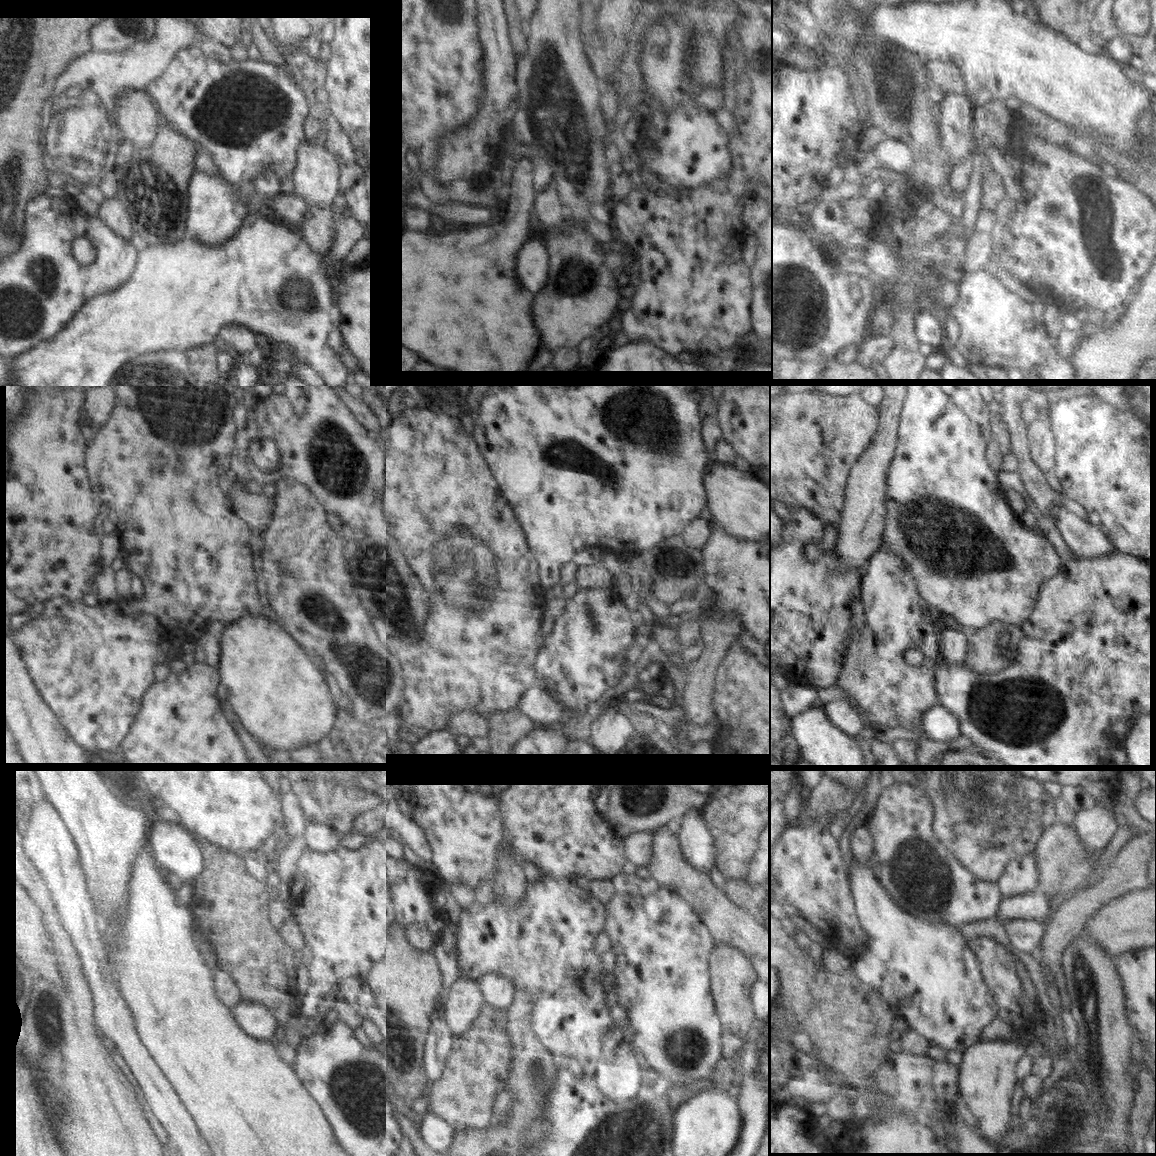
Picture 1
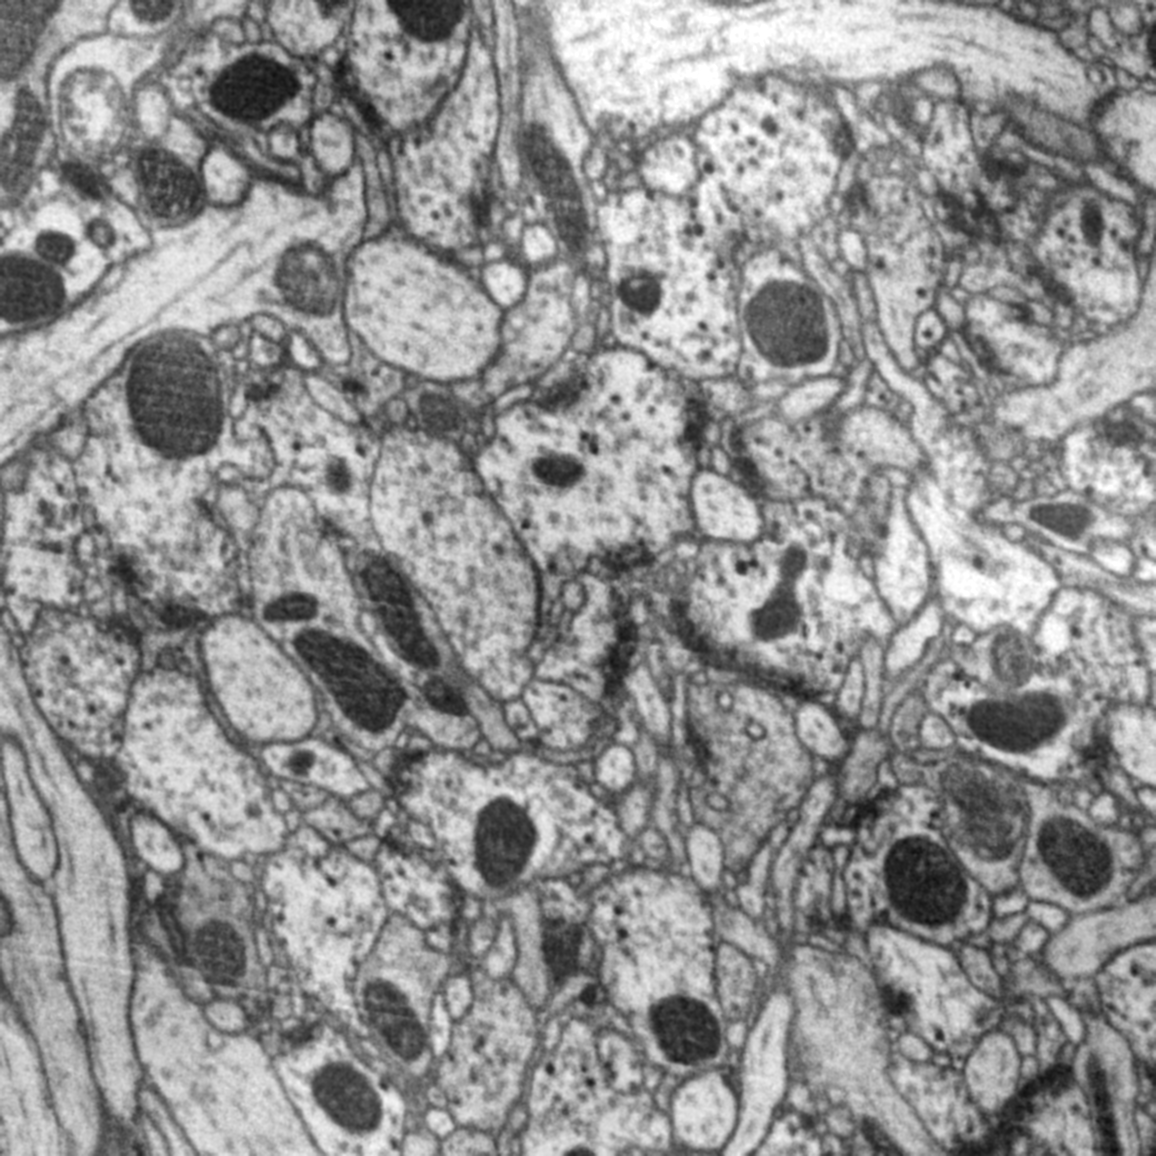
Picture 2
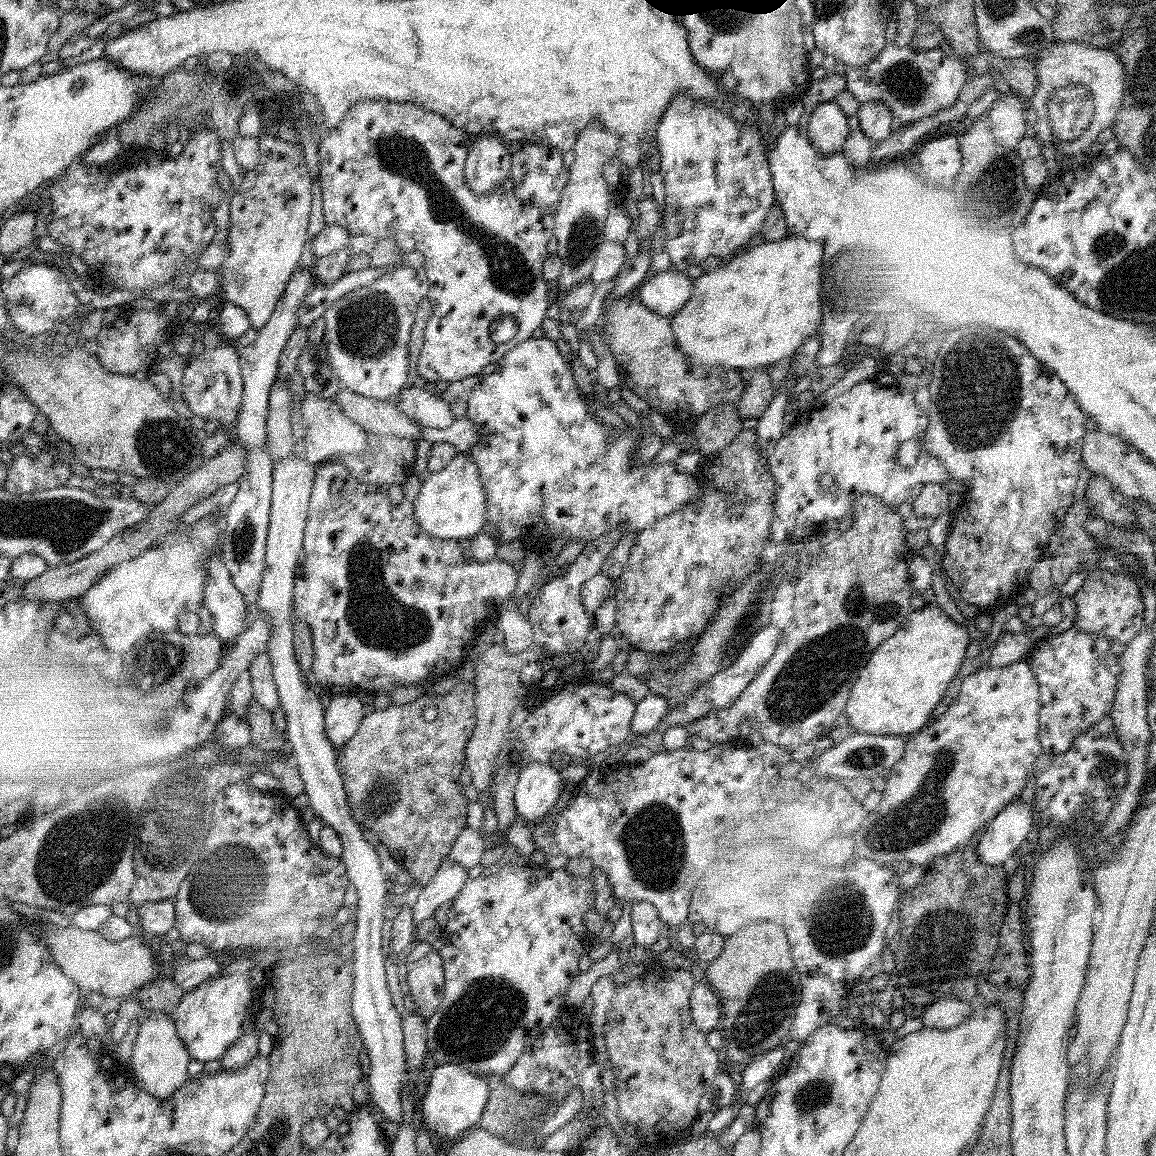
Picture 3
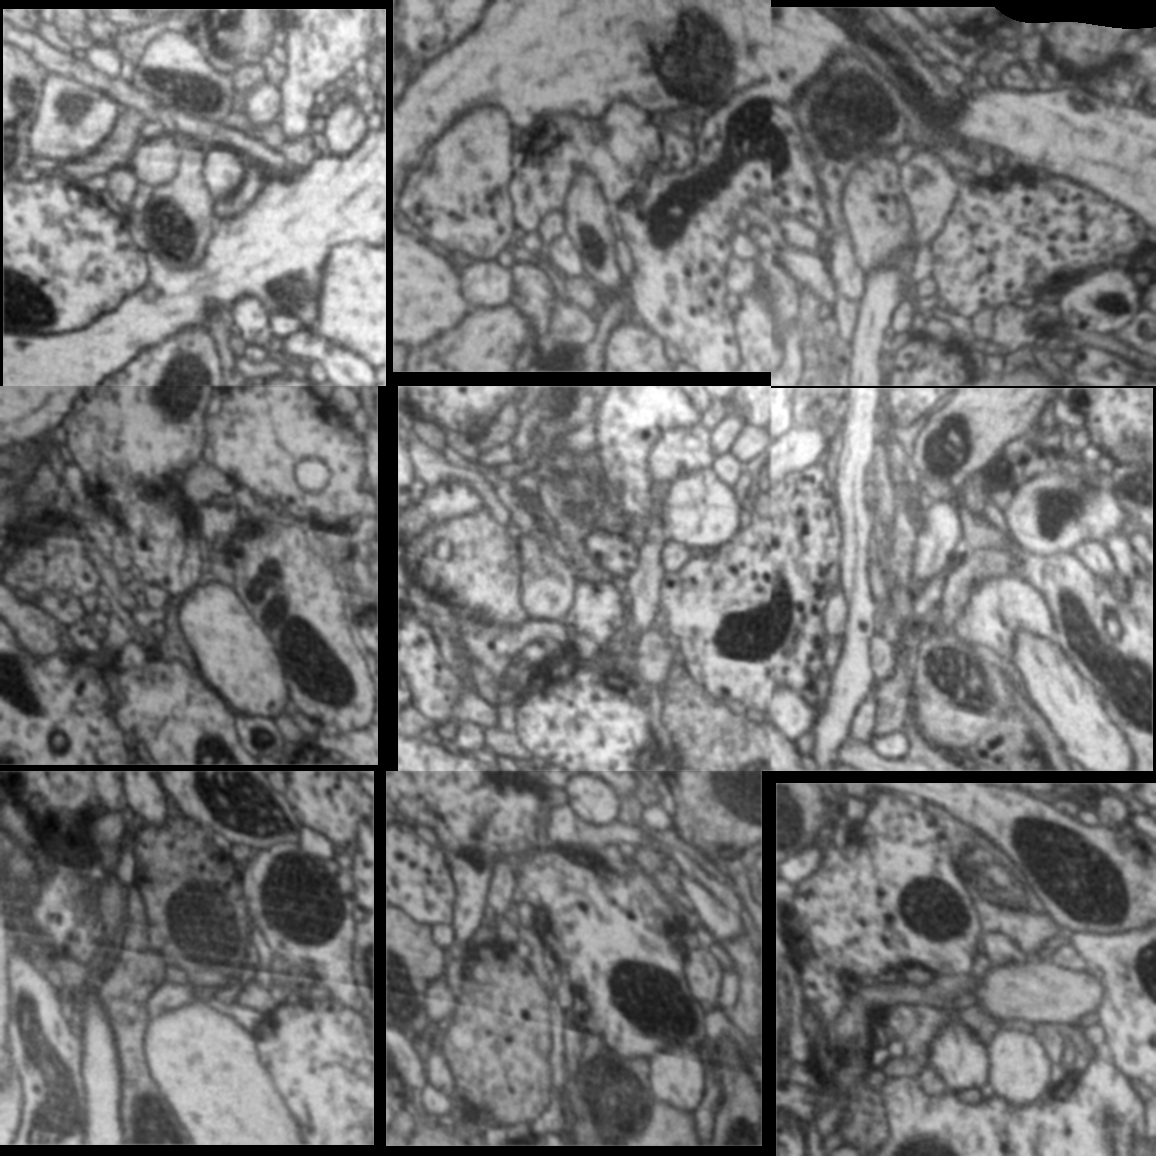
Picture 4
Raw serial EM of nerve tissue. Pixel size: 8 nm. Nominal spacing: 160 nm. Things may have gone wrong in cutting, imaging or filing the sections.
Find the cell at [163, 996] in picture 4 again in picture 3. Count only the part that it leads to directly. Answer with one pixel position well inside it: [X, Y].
[941, 1014]

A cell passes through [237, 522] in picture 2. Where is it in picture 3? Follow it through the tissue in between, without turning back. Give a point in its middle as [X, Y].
[934, 500]

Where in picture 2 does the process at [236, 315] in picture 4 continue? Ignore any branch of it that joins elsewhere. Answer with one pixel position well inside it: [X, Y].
[264, 354]

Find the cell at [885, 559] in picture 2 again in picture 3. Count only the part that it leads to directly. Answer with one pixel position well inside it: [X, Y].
[246, 520]

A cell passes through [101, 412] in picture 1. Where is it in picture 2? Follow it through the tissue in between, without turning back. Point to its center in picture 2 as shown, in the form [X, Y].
[70, 439]

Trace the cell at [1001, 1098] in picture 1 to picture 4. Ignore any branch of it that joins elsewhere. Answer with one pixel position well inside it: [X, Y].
[1021, 1069]

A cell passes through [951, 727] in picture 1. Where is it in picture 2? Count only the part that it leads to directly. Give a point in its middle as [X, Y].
[934, 733]

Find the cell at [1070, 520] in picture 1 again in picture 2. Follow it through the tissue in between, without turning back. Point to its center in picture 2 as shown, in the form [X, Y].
[1114, 556]

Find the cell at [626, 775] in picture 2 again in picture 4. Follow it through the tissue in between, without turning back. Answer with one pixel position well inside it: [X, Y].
[589, 796]

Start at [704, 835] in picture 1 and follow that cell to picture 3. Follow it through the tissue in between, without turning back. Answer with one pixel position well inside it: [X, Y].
[448, 882]

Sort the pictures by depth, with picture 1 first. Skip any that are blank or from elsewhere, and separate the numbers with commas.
1, 2, 3, 4

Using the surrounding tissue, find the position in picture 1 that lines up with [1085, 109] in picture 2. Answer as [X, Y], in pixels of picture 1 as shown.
[1087, 102]

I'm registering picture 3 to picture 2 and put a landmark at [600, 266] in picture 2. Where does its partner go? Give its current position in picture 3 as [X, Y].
[555, 266]

